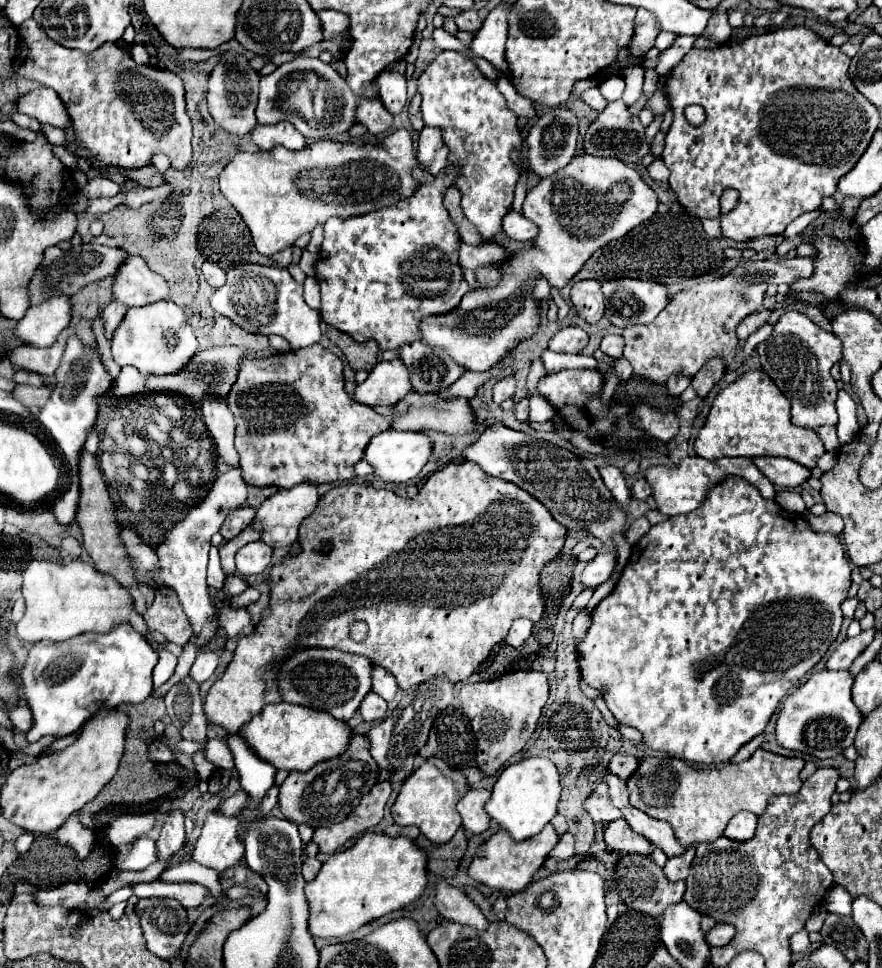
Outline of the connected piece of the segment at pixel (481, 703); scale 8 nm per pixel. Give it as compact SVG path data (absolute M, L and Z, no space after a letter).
M514 671L492 681L464 685L460 689L460 709L470 719L476 735L476 763L486 777L494 775L508 763L512 755L524 749L530 735L536 731L542 707L548 701L548 693L548 679L540 671Z

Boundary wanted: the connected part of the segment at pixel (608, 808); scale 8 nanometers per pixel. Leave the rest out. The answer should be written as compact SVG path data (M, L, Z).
M600 783L596 787L596 791L588 797L586 801L586 811L590 813L590 817L596 821L596 823L610 823L614 819L620 819L622 813L620 809L616 809L608 797L608 785Z

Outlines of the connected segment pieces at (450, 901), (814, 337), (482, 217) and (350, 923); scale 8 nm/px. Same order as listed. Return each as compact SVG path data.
M446 881L438 883L436 907L438 907L440 915L448 921L456 921L460 925L468 925L468 927L474 927L480 931L488 929L488 925L490 925L490 921L484 917L480 907L474 905L462 889L452 887Z
M790 311L780 317L772 335L756 349L760 353L762 369L772 377L772 381L790 401L794 425L806 429L836 425L838 413L834 401L838 387L830 375L830 367L842 359L842 343L834 333L820 329L806 315Z
M442 51L418 77L418 93L422 95L422 117L426 125L438 125L444 133L444 141L450 147L448 165L460 163L462 175L456 179L456 187L462 191L462 209L466 219L482 233L484 243L492 241L496 233L500 233L504 215L512 209L514 187L520 175L520 165L512 163L510 151L516 147L524 153L524 143L516 127L516 115L508 111L502 93L496 85L486 79L486 75L478 69L478 65L462 53L456 51Z
M364 833L350 849L332 855L316 879L306 883L310 933L316 937L340 937L420 899L428 885L426 863L428 855L408 837L392 839L384 833Z

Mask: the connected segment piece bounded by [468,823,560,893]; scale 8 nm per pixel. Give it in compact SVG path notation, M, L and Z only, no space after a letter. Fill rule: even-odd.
M548 823L538 835L526 841L512 841L510 833L506 829L496 831L484 845L478 849L478 857L472 861L468 875L476 883L484 883L490 889L502 891L502 893L516 893L522 891L534 877L534 873L544 865L548 853L558 845L560 835L554 831L552 823Z

